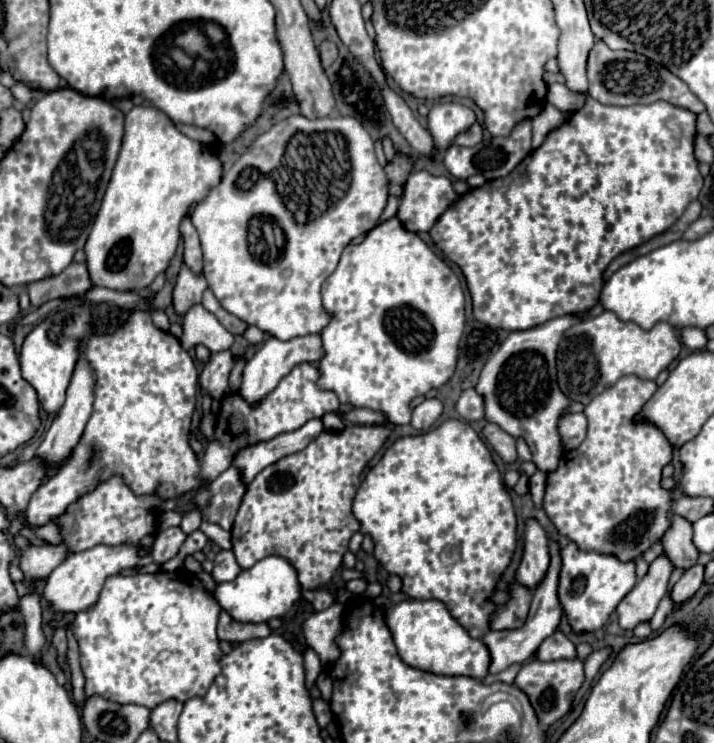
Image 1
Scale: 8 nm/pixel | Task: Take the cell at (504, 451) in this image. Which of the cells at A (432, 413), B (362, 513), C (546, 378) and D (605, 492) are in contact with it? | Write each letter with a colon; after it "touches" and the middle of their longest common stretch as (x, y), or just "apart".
A: apart
B: touches (486, 442)
C: touches (502, 429)
D: apart

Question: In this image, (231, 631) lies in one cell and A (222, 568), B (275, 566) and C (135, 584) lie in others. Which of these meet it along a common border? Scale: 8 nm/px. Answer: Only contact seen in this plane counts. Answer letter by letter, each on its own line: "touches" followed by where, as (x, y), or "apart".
A: apart
B: touches (242, 621)
C: touches (217, 624)

